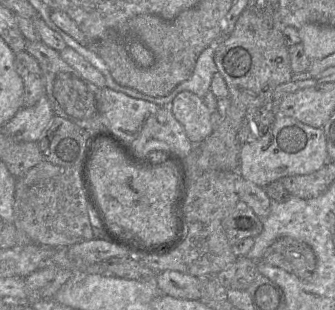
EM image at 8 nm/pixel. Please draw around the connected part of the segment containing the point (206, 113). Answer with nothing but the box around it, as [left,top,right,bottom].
[170,91,213,144]

